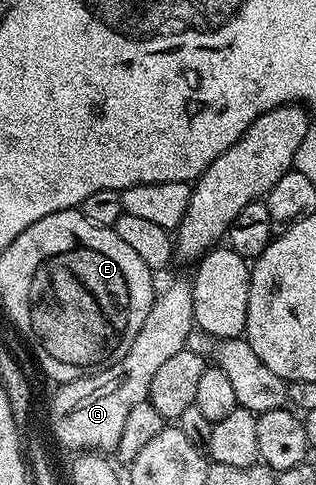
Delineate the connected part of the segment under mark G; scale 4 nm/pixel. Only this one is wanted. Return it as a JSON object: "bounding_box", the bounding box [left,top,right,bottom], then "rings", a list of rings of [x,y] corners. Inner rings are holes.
{"bounding_box":[51,280,196,451],"rings":[[[190,280],[175,281],[158,290],[149,315],[137,331],[131,350],[120,361],[100,373],[65,381],[51,397],[51,433],[67,449],[74,451],[114,451],[121,439],[129,410],[147,400],[149,383],[162,365],[177,351],[188,348],[191,329],[196,328],[193,315],[193,291]]]}

